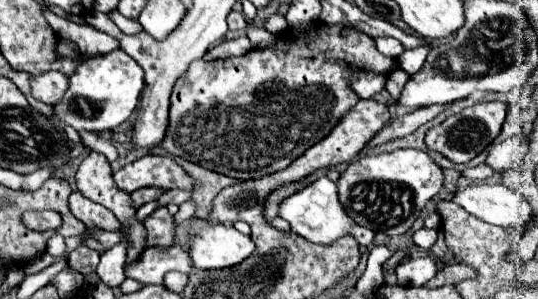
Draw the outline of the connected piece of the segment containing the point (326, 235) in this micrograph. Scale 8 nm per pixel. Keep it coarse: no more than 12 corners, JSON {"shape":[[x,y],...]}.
{"shape":[[321,177],[287,197],[279,217],[319,245],[345,235],[371,245],[339,203],[337,185]]}

